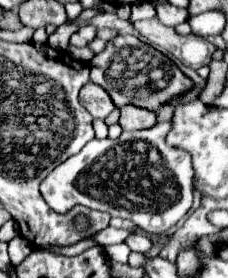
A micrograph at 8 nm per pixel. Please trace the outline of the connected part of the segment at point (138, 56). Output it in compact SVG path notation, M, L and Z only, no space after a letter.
M116 36L108 42L106 50L96 54L90 62L90 80L102 86L112 102L120 108L122 104L132 104L138 108L158 110L174 98L192 90L194 82L182 74L182 70L162 52L138 40L136 36Z

